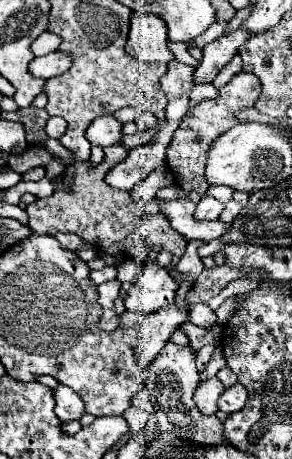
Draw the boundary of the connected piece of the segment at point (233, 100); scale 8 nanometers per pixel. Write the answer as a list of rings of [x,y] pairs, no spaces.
[[[237,73],[221,91],[217,99],[209,99],[199,103],[193,109],[193,115],[189,119],[183,119],[183,125],[175,131],[171,143],[167,145],[167,165],[171,173],[175,175],[175,181],[181,185],[185,193],[197,191],[199,195],[207,193],[207,183],[205,183],[205,151],[217,139],[217,135],[225,133],[229,127],[237,125],[235,113],[241,111],[243,107],[253,107],[257,101],[257,95],[261,93],[261,83],[253,73]]]

